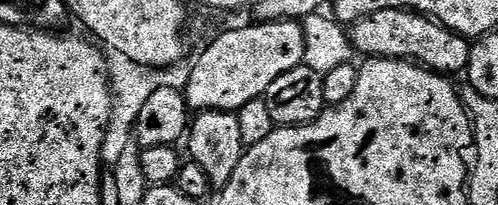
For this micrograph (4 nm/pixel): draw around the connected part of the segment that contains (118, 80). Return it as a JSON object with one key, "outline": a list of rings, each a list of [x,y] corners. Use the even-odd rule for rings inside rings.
{"outline":[[[111,53],[106,60],[106,74],[109,78],[109,88],[112,89],[112,112],[110,122],[104,134],[103,154],[101,161],[112,167],[122,158],[122,153],[126,146],[131,144],[135,124],[138,114],[142,112],[142,107],[146,106],[146,101],[150,94],[160,89],[178,89],[183,91],[190,82],[192,67],[189,63],[182,62],[172,65],[169,68],[147,68],[143,64],[134,62],[132,58],[127,58],[124,54]]]}

